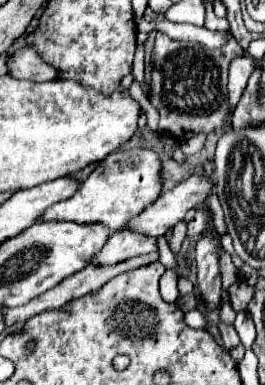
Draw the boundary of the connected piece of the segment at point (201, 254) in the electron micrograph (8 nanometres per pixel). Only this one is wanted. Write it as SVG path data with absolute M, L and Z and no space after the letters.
M204 232L196 242L196 268L198 268L198 288L202 292L202 300L208 308L218 306L220 302L220 240L212 232Z

